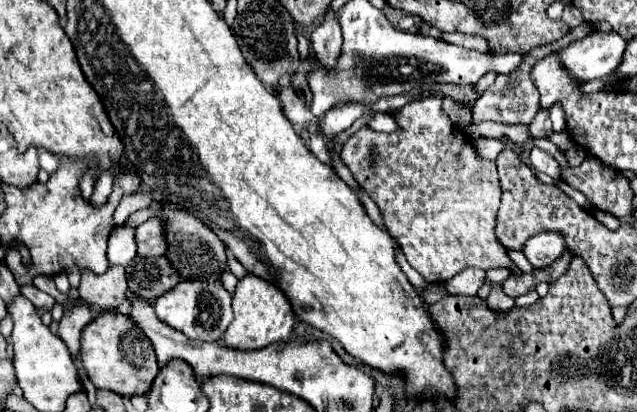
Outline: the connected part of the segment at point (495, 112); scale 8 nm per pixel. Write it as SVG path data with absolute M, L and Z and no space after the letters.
M584 23L576 29L570 29L570 33L556 39L556 43L536 47L530 53L526 53L520 67L517 69L520 71L514 71L512 75L500 75L496 79L496 83L480 99L476 99L476 103L474 103L474 123L476 121L500 121L500 123L524 123L524 125L528 125L534 119L536 111L540 109L540 97L538 97L536 85L532 83L532 67L534 67L536 61L568 47L568 43L574 43L576 39L582 39L588 33L592 33L592 27L588 23Z

